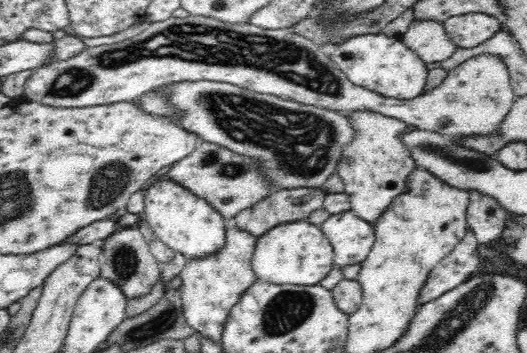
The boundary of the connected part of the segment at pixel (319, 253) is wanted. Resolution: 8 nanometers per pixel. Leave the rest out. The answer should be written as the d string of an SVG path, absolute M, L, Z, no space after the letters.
M308 220L277 224L258 236L254 241L250 265L257 280L289 285L319 285L331 267L335 267L333 250L327 236L320 230L320 226Z

